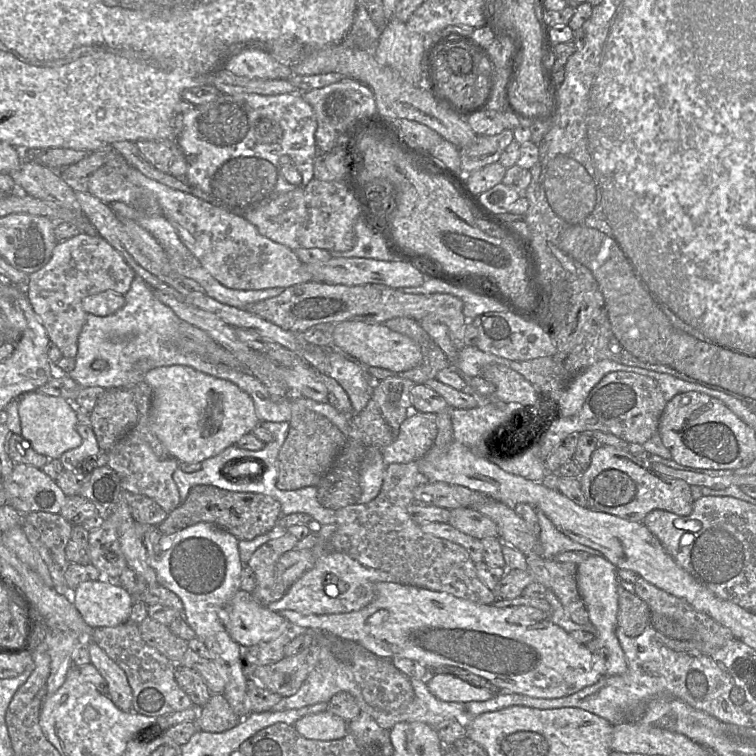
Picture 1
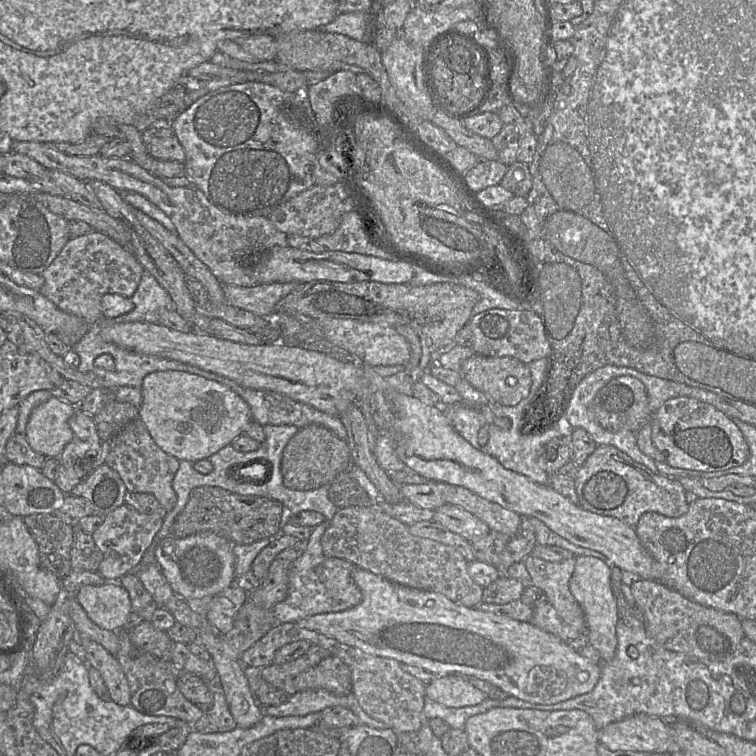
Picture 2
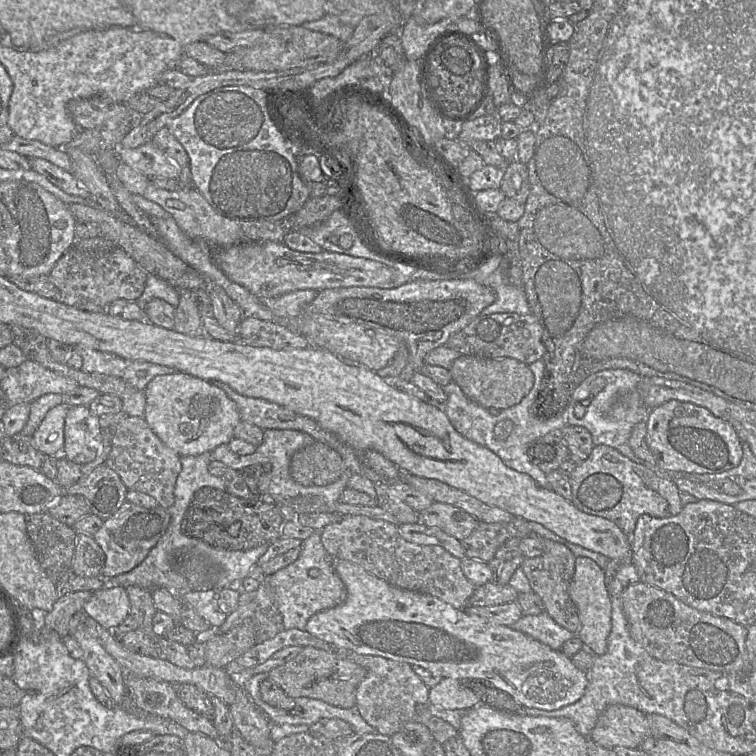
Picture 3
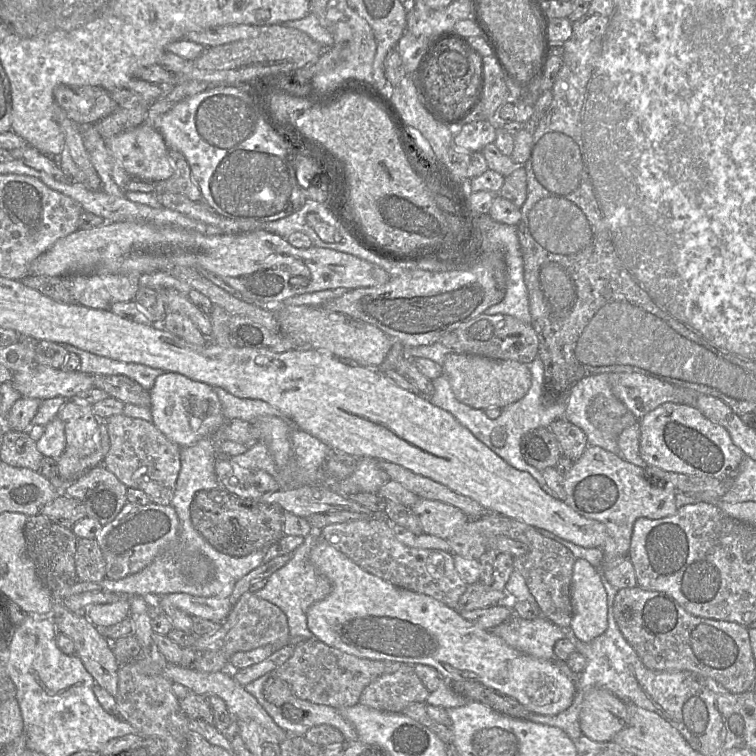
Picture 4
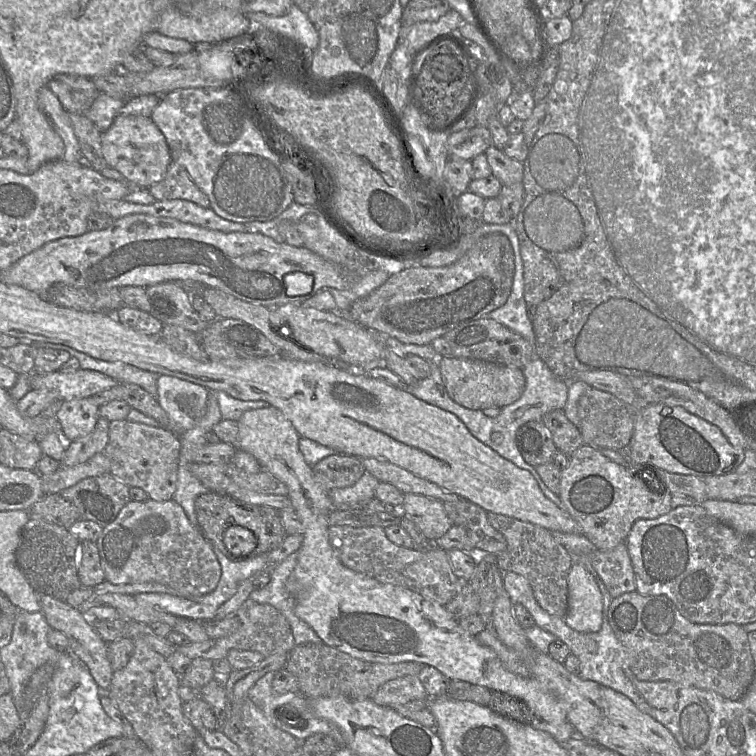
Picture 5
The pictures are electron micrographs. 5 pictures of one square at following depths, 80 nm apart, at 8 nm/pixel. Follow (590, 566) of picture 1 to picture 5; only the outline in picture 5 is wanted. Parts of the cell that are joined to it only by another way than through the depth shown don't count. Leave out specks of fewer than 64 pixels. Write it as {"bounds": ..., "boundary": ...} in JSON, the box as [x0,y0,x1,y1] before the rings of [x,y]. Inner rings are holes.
{"bounds":[566,562,603,633],"boundary":[[[575,562],[568,575],[568,610],[566,624],[579,633],[595,633],[603,622],[603,597],[600,589],[580,562]]]}

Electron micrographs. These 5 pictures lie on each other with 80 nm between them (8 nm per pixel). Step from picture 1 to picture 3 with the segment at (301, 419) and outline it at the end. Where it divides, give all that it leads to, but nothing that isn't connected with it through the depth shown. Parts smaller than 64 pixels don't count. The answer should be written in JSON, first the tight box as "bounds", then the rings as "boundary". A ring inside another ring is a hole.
{"bounds":[289,441,345,487],"boundary":[[[318,441],[296,451],[289,464],[291,478],[306,487],[330,484],[344,472],[345,462],[342,456]]]}

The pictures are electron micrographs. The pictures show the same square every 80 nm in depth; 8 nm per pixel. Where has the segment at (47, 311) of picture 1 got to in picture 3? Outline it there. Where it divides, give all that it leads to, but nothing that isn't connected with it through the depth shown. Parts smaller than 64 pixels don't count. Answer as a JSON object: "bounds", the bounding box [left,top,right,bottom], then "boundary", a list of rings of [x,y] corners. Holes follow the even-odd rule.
{"bounds":[49,236,147,313],"boundary":[[[100,236],[76,241],[49,273],[59,291],[59,302],[94,313],[107,312],[108,306],[117,299],[136,302],[144,291],[147,275],[123,249]]]}

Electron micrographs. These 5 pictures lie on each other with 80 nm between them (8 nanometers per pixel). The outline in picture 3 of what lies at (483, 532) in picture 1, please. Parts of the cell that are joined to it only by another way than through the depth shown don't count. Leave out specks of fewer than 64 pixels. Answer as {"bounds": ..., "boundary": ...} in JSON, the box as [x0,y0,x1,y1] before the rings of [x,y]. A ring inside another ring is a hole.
{"bounds":[419,502,480,541],"boundary":[[[433,502],[421,511],[419,521],[428,527],[438,528],[459,541],[467,538],[480,523],[464,510],[439,502]]]}

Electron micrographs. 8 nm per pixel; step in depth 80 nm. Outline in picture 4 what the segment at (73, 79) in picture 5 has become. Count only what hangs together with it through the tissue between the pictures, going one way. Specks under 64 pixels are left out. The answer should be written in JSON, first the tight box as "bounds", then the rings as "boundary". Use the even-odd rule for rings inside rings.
{"bounds":[53,84,119,127],"boundary":[[[60,84],[55,87],[53,94],[67,117],[79,127],[94,125],[119,107],[108,91],[97,86]]]}

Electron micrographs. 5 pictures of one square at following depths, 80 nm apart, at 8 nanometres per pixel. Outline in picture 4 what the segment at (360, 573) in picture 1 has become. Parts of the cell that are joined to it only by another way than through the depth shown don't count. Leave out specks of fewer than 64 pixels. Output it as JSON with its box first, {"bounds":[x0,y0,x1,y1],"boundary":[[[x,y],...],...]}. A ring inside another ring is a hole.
{"bounds":[254,531,333,641],"boundary":[[[312,531],[294,550],[291,559],[267,578],[261,590],[254,592],[258,597],[273,603],[282,610],[287,617],[291,638],[302,638],[304,641],[314,638],[308,629],[307,610],[314,603],[326,598],[333,589],[331,581],[319,574],[310,561],[310,552],[319,539],[320,532]]]}

